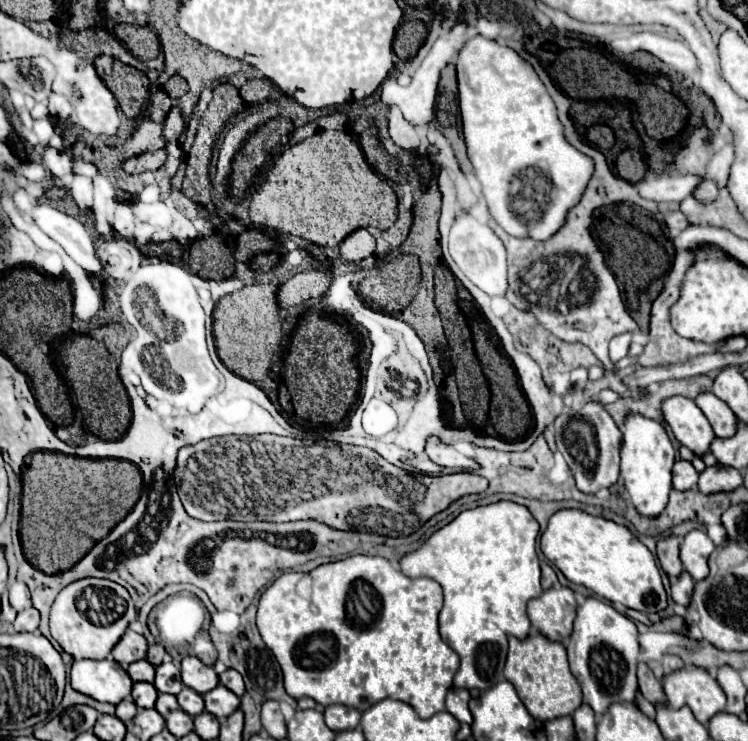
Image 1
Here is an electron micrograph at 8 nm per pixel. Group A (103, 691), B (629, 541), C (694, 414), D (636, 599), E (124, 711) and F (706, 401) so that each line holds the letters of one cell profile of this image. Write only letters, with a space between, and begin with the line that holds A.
A
B D
C
E
F

